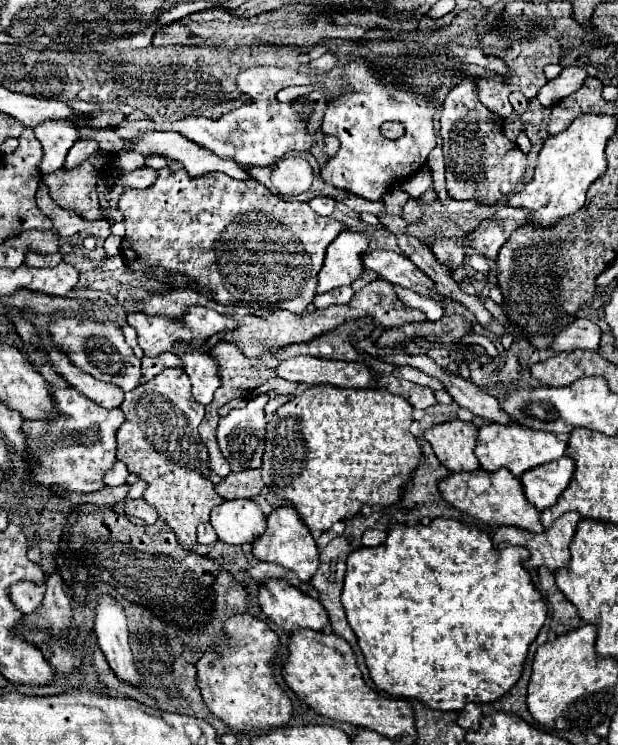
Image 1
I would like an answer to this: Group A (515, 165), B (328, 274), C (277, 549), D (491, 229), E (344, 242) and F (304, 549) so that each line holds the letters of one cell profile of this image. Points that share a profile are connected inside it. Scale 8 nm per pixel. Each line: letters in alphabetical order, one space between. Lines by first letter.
A
B E
C F
D

